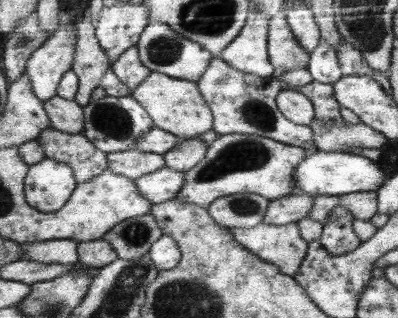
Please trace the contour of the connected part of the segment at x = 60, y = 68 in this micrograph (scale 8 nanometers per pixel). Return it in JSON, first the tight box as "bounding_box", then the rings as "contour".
{"bounding_box":[25,22,78,102],"contour":[[[75,22],[56,30],[30,55],[26,63],[25,75],[30,79],[36,98],[42,102],[57,95],[59,82],[64,73],[71,69],[78,31],[76,27],[72,33],[73,26],[76,27]]]}

